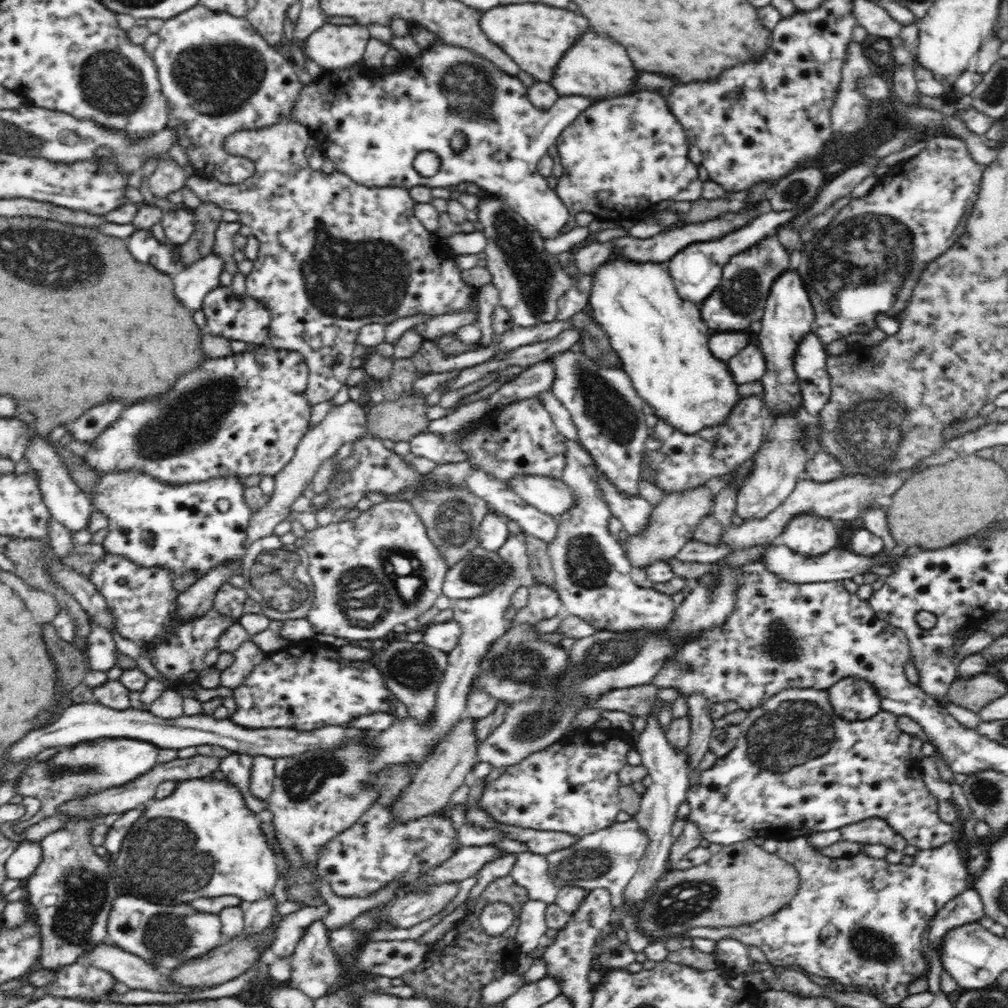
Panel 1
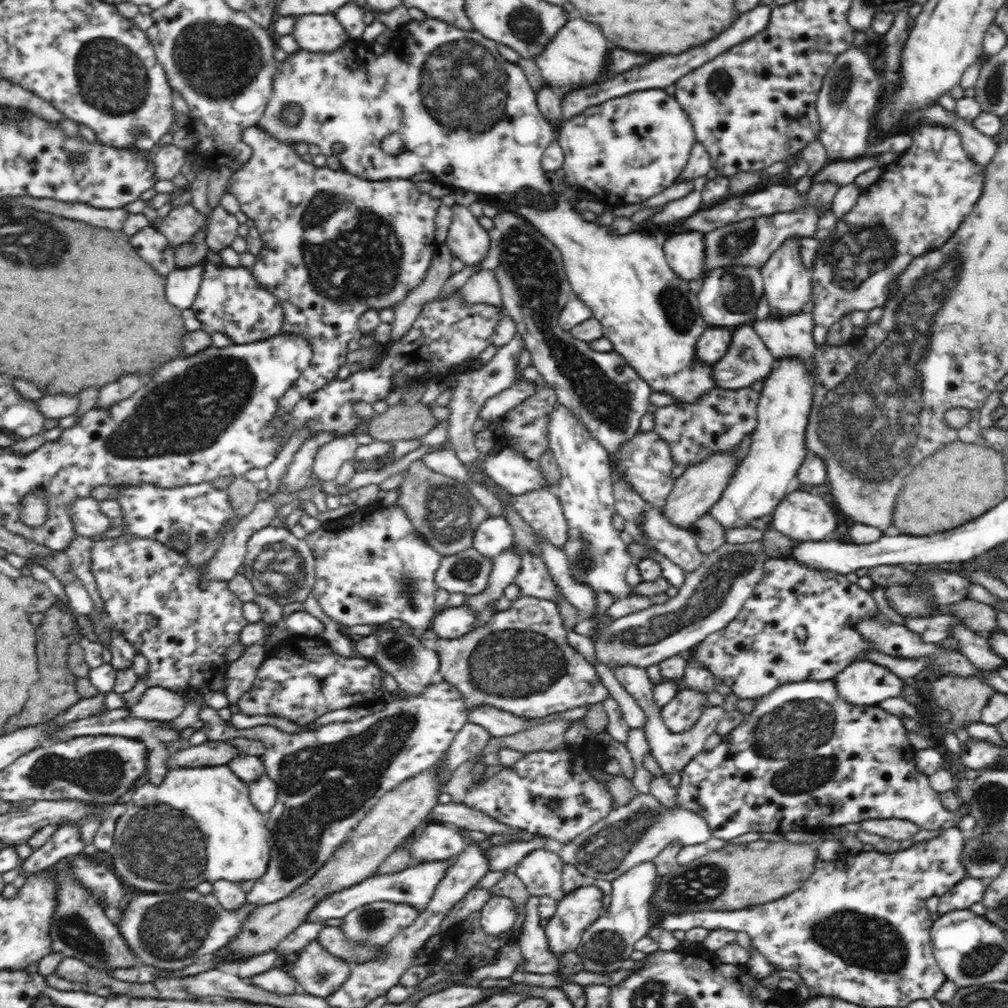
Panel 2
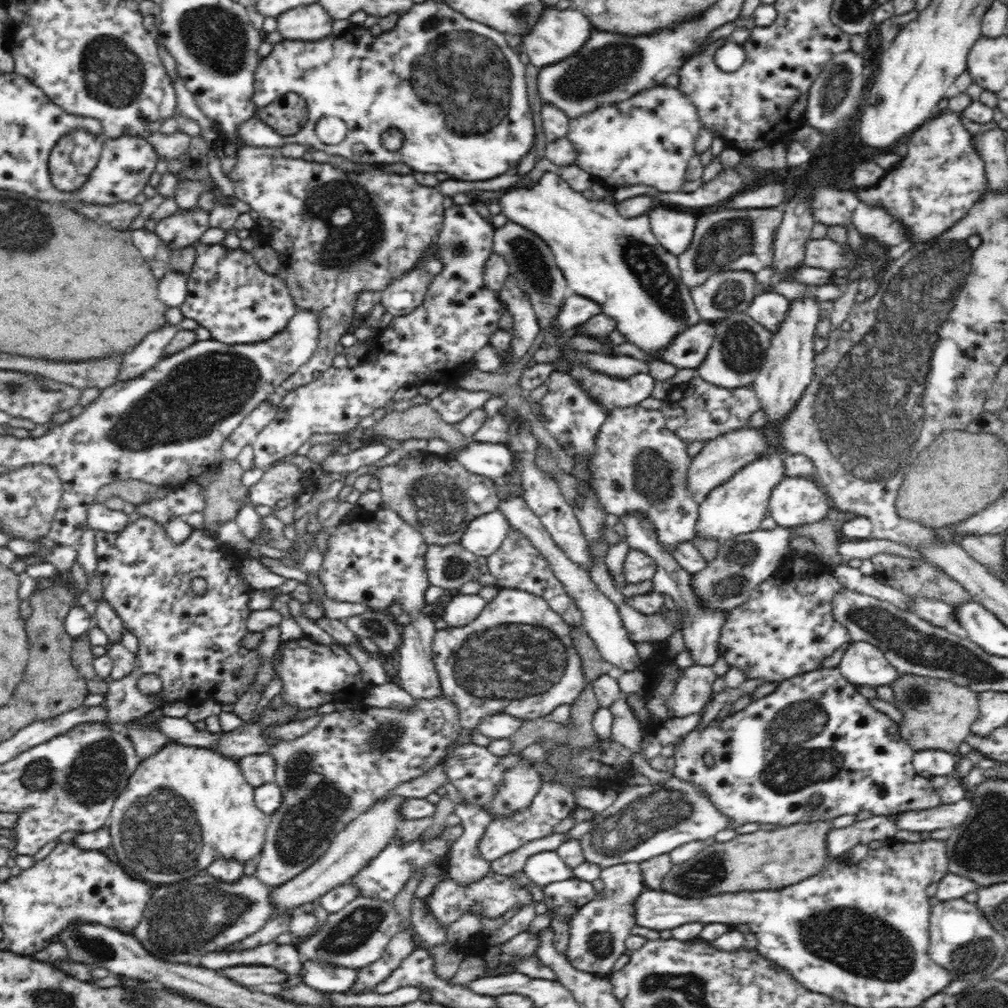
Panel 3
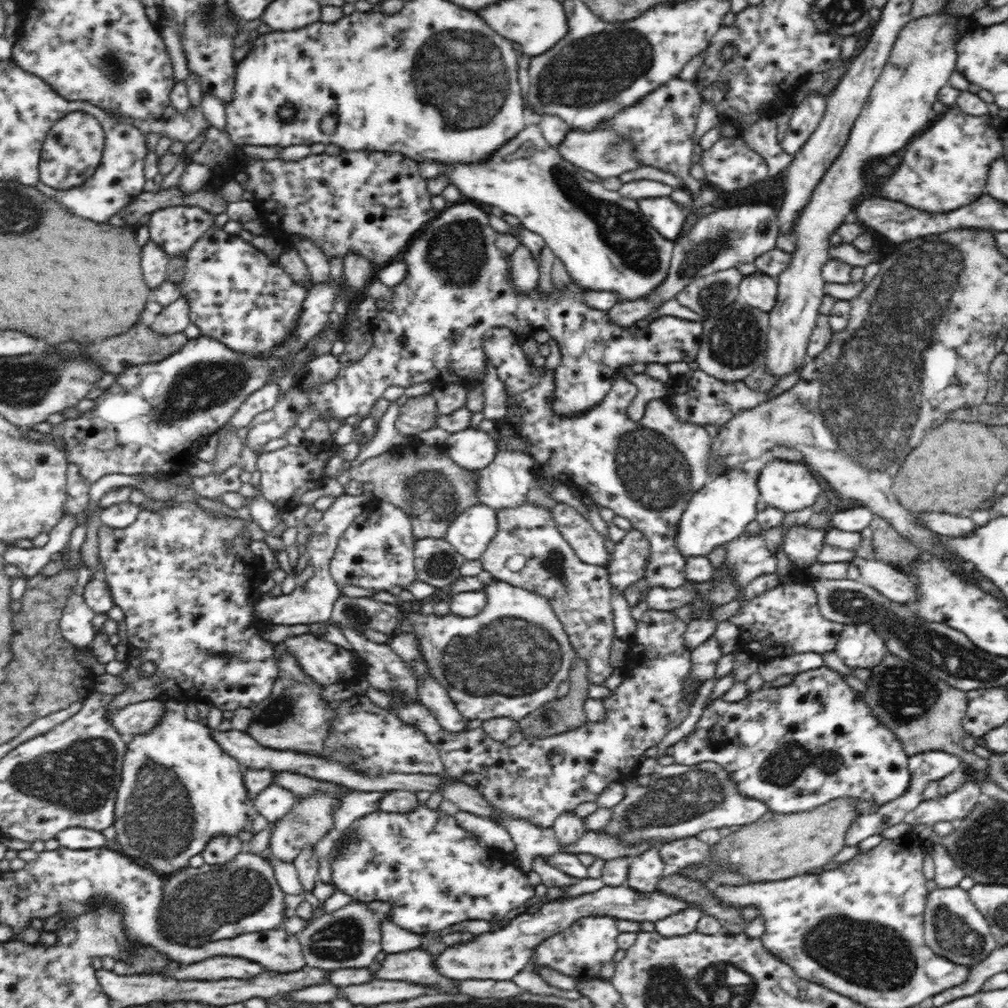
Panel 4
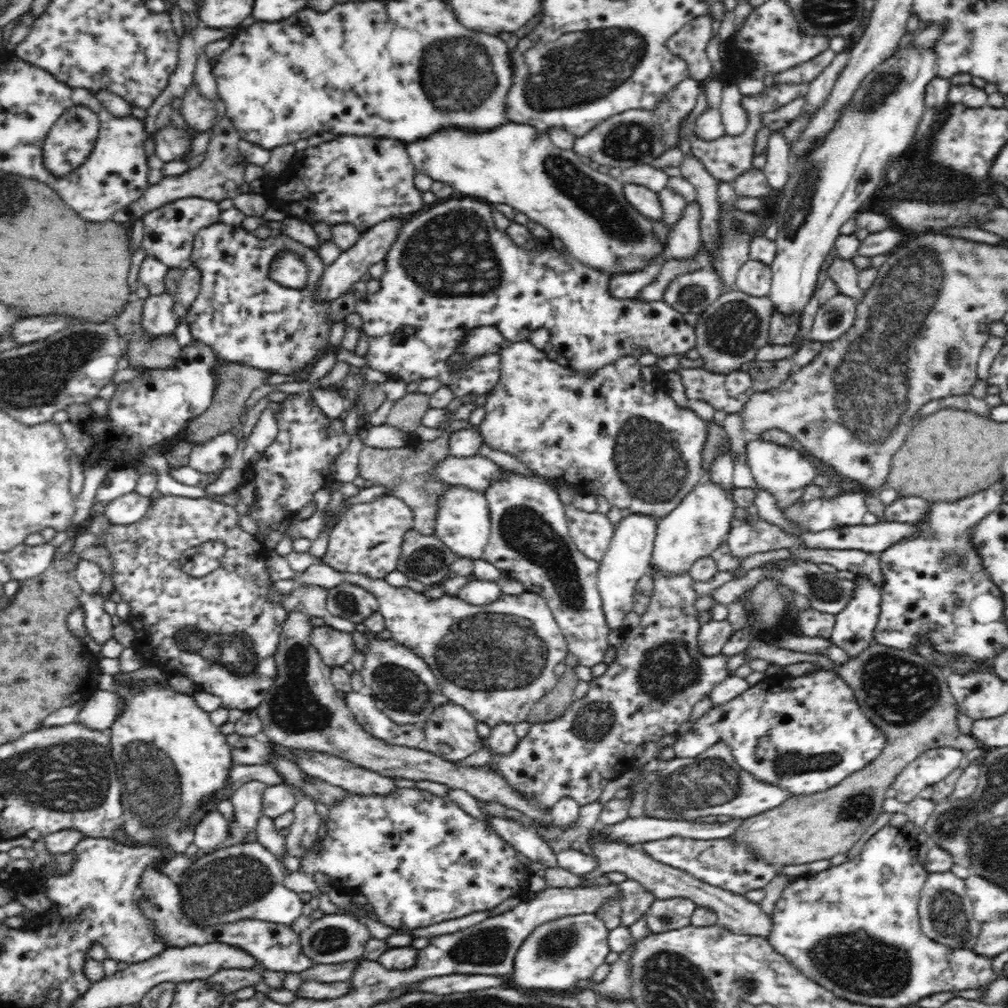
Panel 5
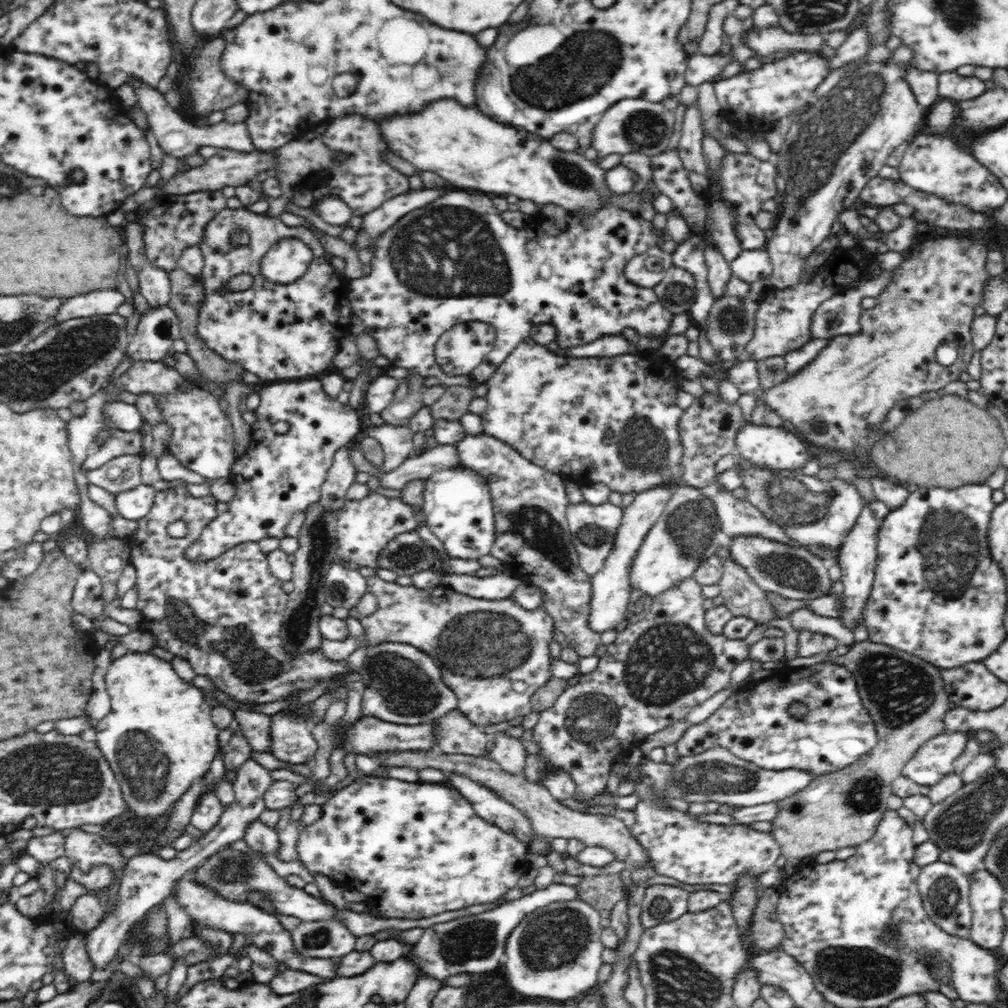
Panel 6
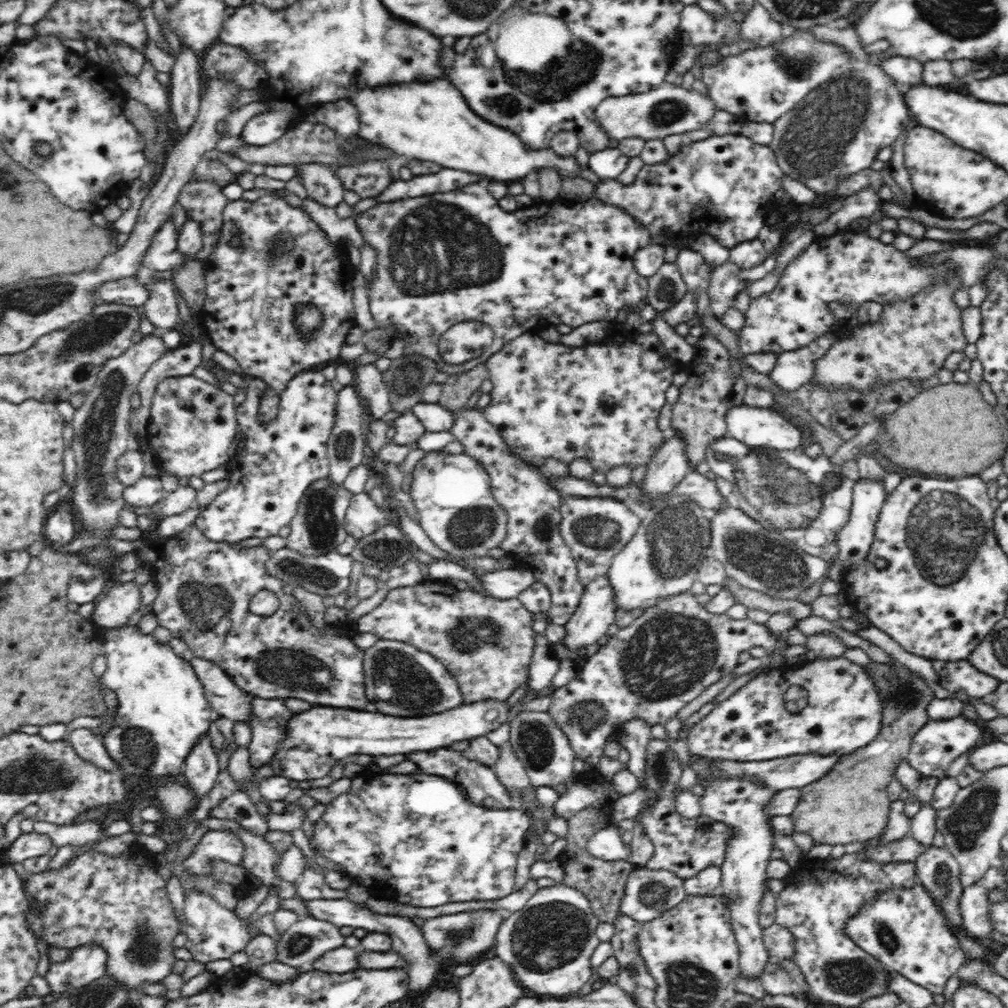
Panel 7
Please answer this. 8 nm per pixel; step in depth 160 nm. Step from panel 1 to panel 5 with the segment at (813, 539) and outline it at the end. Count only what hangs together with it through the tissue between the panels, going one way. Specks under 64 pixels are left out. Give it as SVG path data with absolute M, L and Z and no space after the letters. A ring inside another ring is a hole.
M761 438L748 442L746 453L747 462L756 485L772 495L778 494L778 492L789 493L792 490L808 487L818 475L817 469L812 466L811 458L799 448L794 449L785 445L778 445Z

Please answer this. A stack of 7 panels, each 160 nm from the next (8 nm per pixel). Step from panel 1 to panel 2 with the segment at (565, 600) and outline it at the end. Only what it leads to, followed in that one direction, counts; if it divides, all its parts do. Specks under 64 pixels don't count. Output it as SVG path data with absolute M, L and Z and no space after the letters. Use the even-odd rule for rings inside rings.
M560 402L550 419L547 439L562 477L555 491L569 528L568 543L562 551L571 563L572 578L593 588L596 594L608 592L614 594L615 601L622 600L626 595L635 594L633 586L626 581L626 570L634 560L612 526L612 516L617 512L610 457L606 449L590 437L586 425Z

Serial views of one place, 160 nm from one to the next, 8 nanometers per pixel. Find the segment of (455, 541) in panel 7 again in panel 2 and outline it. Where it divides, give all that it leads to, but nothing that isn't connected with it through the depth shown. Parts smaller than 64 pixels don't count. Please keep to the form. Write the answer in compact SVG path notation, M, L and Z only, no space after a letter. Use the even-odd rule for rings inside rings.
M490 516L475 530L473 548L490 560L514 545L514 530L504 517Z

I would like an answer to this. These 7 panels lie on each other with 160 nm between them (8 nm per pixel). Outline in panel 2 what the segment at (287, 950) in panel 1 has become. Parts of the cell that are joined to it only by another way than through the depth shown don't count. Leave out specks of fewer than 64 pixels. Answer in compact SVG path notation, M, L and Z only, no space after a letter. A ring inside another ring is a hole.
M456 857L441 861L420 863L408 867L402 871L377 876L372 874L360 884L346 888L345 890L327 895L322 898L314 909L307 915L306 923L314 923L327 919L344 919L346 915L356 908L375 901L389 901L392 903L405 903L416 908L420 914L428 908L436 886L446 877L448 868L456 862Z

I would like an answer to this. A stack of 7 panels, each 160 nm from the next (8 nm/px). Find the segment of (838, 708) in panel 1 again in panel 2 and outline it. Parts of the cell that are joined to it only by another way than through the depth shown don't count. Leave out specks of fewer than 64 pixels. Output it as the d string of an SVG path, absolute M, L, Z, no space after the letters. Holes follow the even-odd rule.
M868 657L848 664L833 680L838 694L854 706L877 706L886 698L901 696L903 689L914 682L870 662Z

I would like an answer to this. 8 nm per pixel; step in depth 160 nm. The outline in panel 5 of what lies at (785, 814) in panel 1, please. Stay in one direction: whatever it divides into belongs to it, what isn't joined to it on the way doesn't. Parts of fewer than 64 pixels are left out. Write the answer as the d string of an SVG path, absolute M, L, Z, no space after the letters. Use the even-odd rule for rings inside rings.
M818 669L803 677L786 678L780 674L766 676L764 680L718 707L712 706L692 727L673 744L676 758L694 758L714 746L718 740L729 745L739 768L766 784L776 784L785 788L791 796L808 796L814 792L824 792L840 784L846 776L866 768L874 762L884 744L886 735L869 720L860 706L850 686L834 672Z

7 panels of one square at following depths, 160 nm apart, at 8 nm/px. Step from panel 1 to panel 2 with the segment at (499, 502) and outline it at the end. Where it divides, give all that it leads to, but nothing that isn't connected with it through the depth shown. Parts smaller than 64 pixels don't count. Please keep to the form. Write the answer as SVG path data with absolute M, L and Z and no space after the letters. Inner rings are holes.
M516 332L514 338L508 344L500 346L493 358L477 371L467 369L464 373L449 374L445 377L453 388L452 398L448 404L448 409L450 409L448 437L454 445L456 456L466 467L474 465L476 471L483 469L485 458L475 448L473 424L479 418L480 410L484 404L504 389L510 388L511 384L514 384L514 381L519 378L519 375L515 373L516 361L518 361L519 352L522 348L525 348L525 342L521 339L519 332ZM555 489L526 492L509 498L514 510L548 543L562 548L568 543L569 528Z

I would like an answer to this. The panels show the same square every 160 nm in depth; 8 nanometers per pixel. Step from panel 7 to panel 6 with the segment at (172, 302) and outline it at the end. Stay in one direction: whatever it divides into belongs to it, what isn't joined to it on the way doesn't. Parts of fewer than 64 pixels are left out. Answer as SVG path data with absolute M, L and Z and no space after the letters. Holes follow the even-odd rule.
M144 262L137 271L141 294L152 307L171 305L171 282L164 269Z

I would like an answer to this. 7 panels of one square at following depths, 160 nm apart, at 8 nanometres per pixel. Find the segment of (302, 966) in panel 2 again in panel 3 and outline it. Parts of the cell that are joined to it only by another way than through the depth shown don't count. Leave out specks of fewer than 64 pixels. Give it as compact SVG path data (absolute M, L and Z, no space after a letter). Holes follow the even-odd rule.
M304 960L303 982L320 992L347 992L356 982L357 969Z

